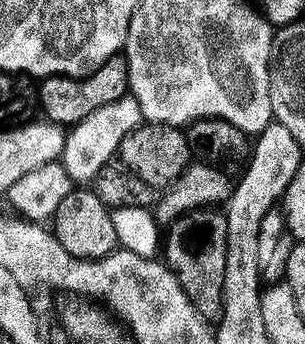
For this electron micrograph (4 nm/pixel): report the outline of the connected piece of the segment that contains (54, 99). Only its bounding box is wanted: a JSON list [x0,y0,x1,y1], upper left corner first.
[37,54,129,129]

